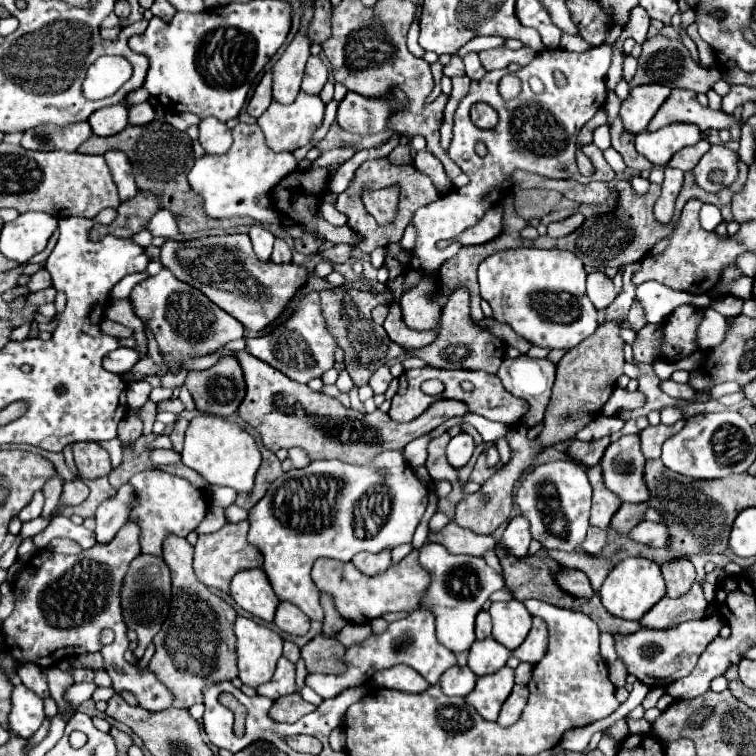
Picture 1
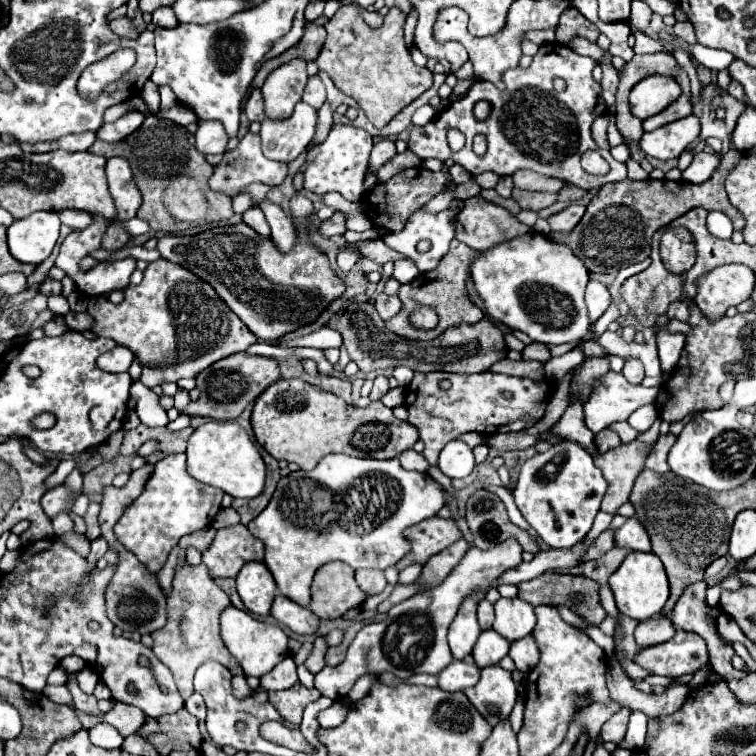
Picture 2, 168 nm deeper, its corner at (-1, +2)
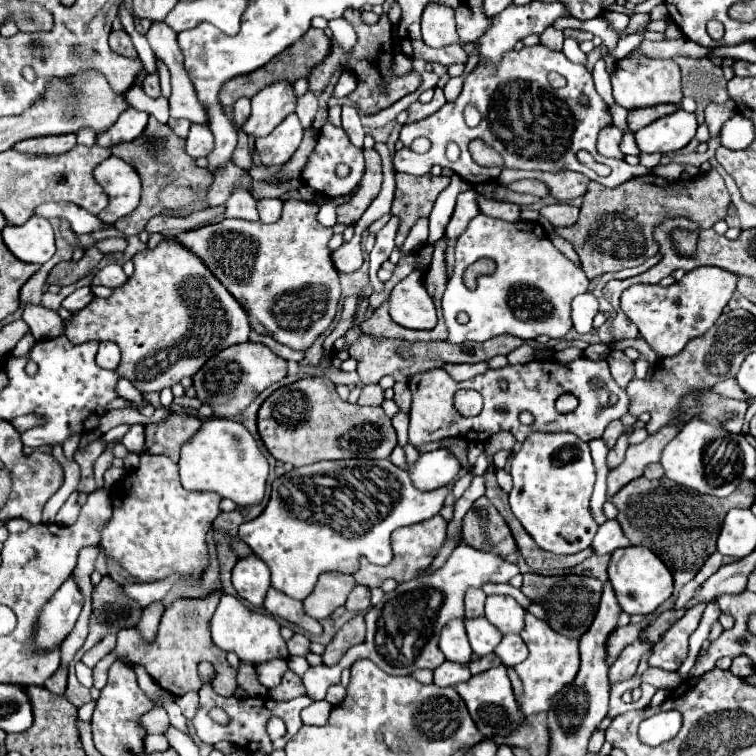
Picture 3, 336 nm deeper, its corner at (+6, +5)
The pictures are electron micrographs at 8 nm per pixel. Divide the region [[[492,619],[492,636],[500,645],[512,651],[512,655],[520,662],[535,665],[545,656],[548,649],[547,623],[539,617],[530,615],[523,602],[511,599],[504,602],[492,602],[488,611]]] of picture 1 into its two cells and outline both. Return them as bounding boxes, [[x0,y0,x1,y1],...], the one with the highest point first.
[[488,599,532,652],[512,616,548,665]]

